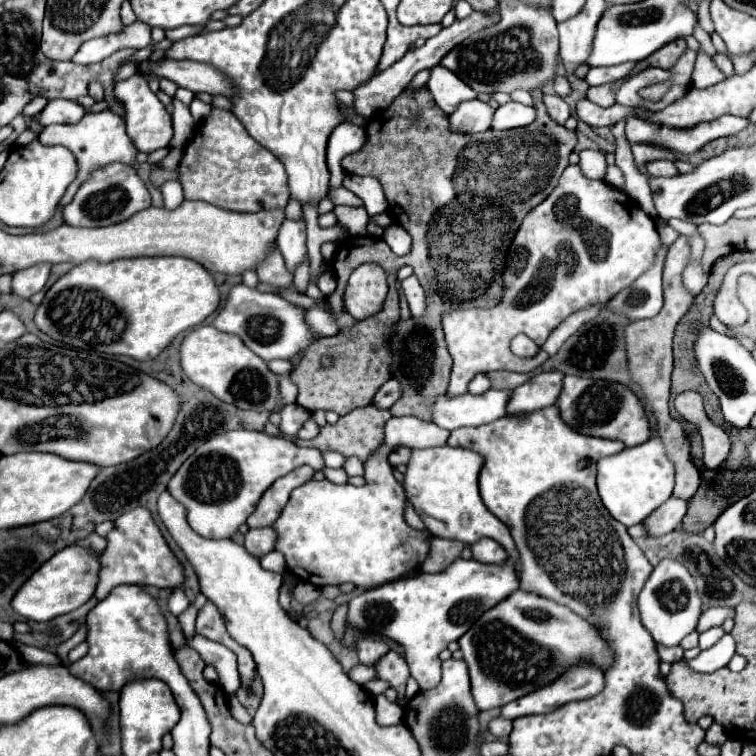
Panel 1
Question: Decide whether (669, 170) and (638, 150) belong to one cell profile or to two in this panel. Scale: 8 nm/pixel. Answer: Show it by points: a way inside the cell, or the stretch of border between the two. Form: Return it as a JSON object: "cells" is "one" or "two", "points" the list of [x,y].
{"cells":"two","points":[[643,170],[644,166],[648,162],[654,161],[655,159],[668,158],[669,161],[674,162]]}

